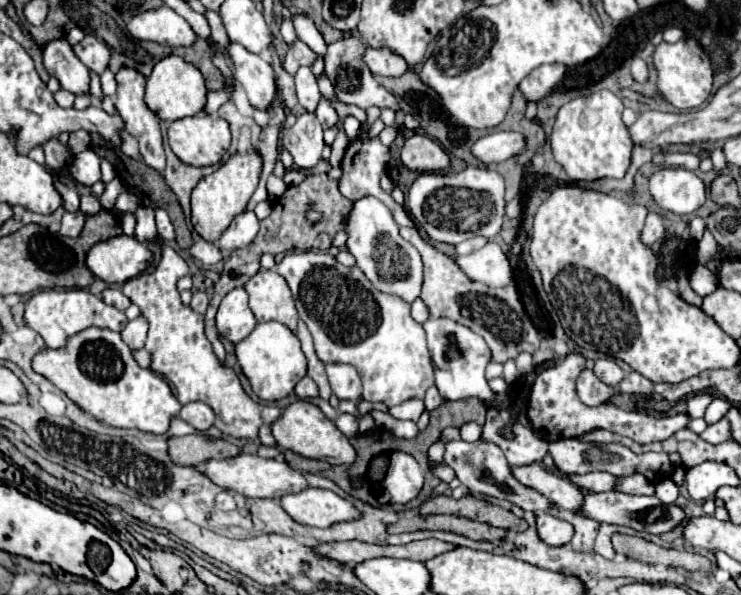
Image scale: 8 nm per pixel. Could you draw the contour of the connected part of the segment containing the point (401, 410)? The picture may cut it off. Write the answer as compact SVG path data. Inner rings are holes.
M406 400L406 402L398 404L398 406L392 406L390 408L390 414L394 418L402 418L402 420L416 422L424 410L426 408L424 408L424 402L422 400Z

